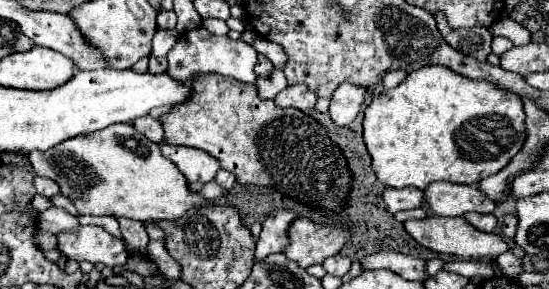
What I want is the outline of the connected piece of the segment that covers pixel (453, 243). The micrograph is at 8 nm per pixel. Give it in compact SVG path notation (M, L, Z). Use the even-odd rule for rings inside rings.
M430 215L424 219L408 219L404 223L404 229L414 237L414 241L434 253L444 253L444 255L458 255L462 259L496 259L504 251L508 251L504 239L496 233L484 233L466 223L464 217L438 217Z

